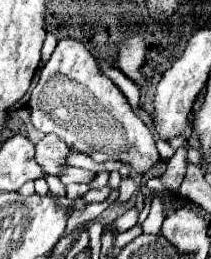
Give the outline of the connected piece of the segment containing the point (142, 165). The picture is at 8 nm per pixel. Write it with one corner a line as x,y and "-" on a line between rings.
59,41
31,93
29,109
35,129
57,135
71,151
89,155
97,163
121,161
135,173
145,175
161,161
149,127
135,115
125,95
101,73
93,55
79,41

